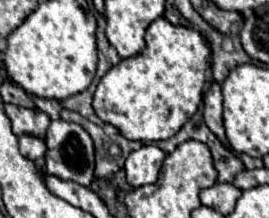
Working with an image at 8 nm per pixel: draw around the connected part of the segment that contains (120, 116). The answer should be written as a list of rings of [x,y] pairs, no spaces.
[[[164,16],[146,30],[146,50],[110,68],[94,94],[96,114],[120,128],[128,140],[156,142],[174,136],[202,102],[206,70],[210,68],[212,48],[204,34],[190,26],[168,22]]]

